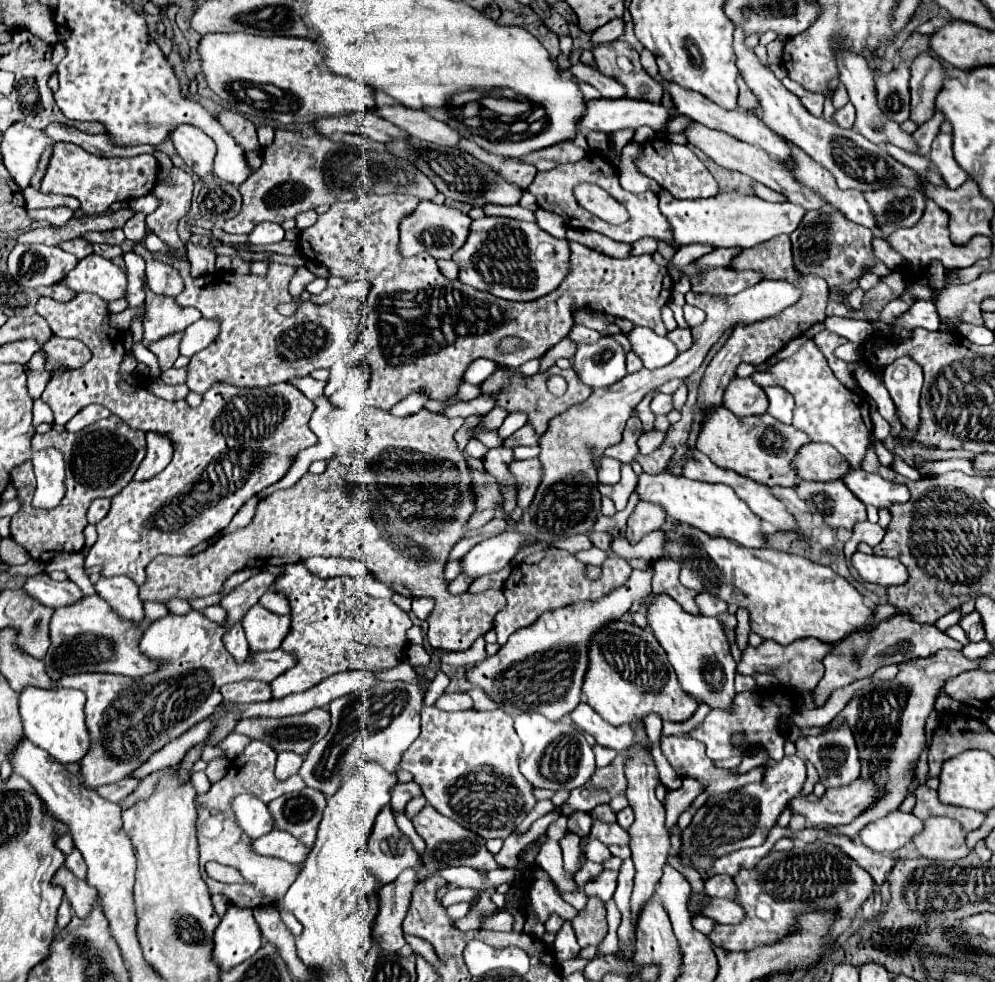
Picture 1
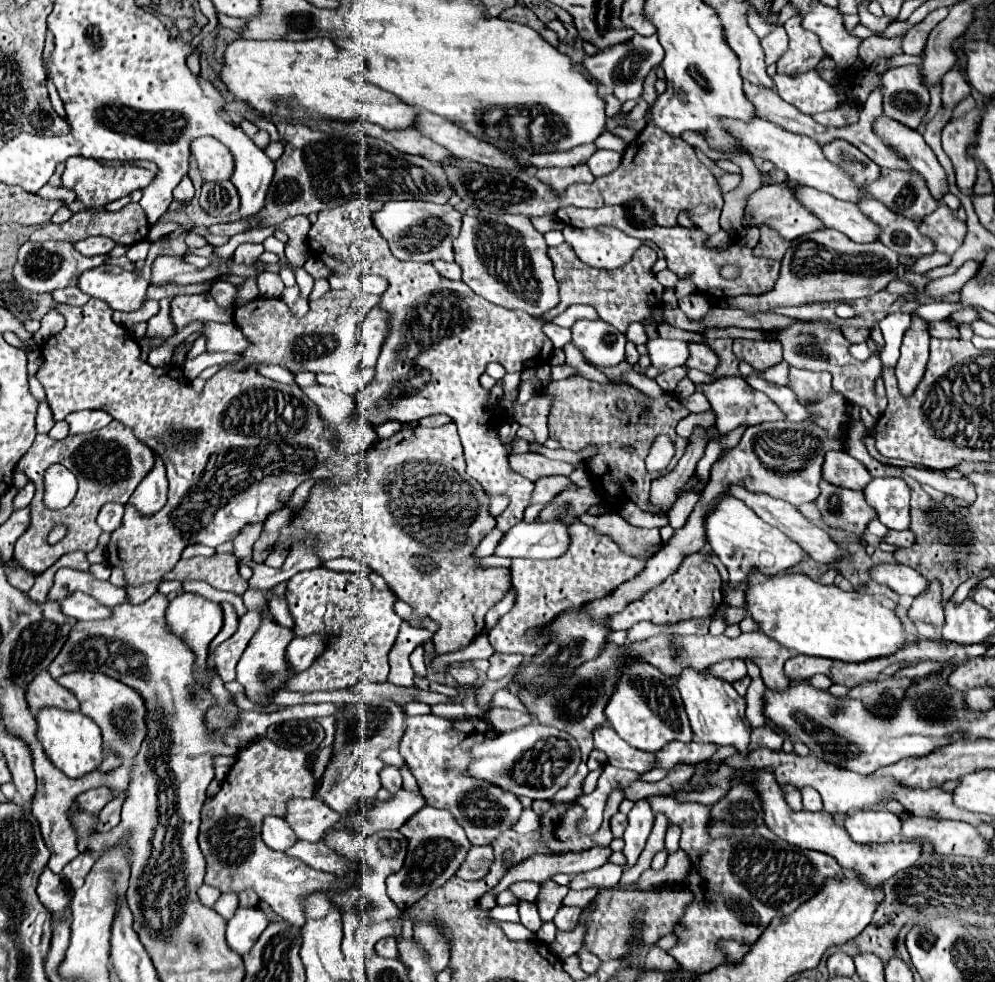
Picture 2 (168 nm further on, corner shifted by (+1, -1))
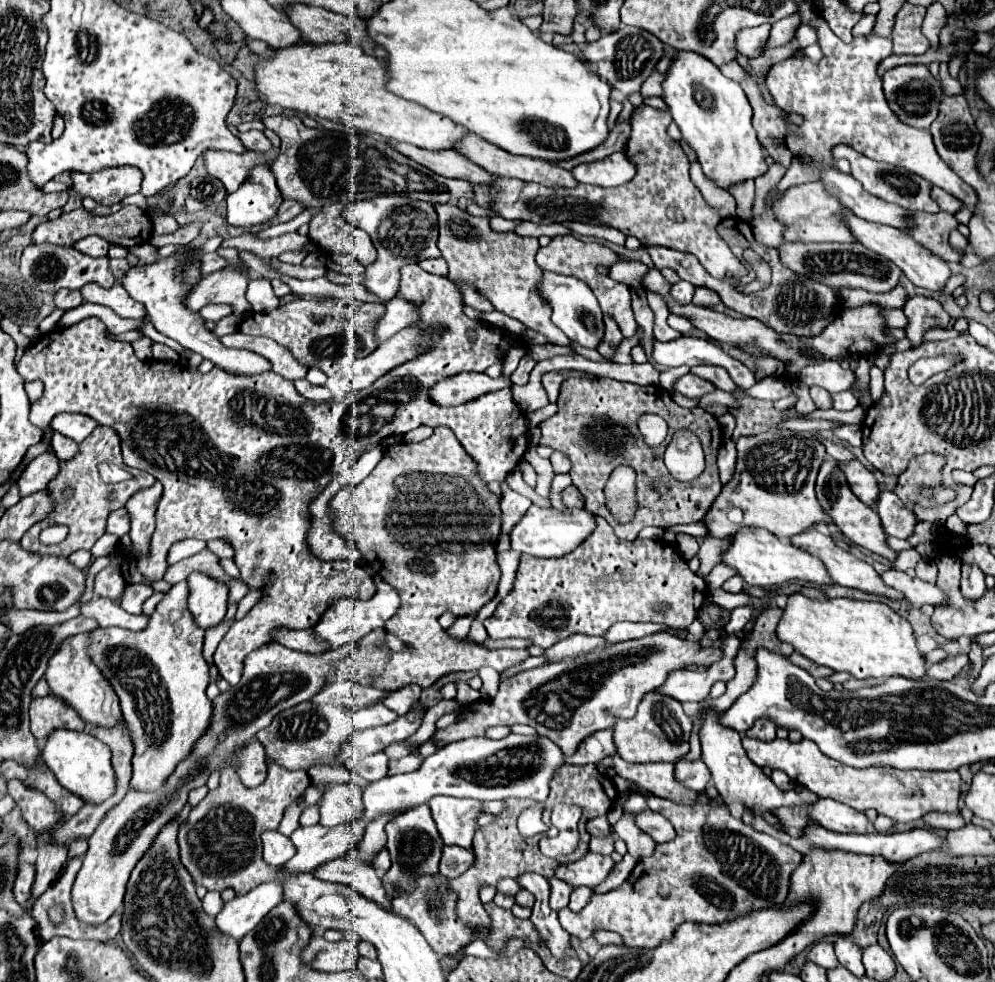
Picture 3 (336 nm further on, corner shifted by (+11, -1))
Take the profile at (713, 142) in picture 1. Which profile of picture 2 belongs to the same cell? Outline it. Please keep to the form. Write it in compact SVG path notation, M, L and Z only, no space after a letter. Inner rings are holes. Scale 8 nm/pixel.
M799 186L795 192L799 200L807 206L807 210L811 210L827 228L847 234L853 242L867 244L879 240L879 226L871 218L867 218L857 206L851 206L851 202L839 202L829 194L811 190L807 186Z

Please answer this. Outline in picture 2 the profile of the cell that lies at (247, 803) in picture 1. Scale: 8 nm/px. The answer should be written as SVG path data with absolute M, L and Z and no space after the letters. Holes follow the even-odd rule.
M267 816L263 822L263 842L277 852L287 852L299 838L283 818Z

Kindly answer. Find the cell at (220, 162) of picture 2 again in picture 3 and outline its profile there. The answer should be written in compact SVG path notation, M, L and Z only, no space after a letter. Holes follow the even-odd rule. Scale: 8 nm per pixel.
M205 150L203 160L205 160L207 174L219 178L223 186L227 188L227 192L237 190L237 186L247 178L247 172L253 164L257 162L271 164L271 160L263 152L235 154L235 152L225 152L225 150Z

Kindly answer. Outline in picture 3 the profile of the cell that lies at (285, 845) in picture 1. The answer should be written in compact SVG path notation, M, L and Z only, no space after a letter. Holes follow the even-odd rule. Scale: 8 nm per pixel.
M355 850L347 856L333 858L333 860L325 862L325 866L319 866L317 870L313 870L313 876L327 880L327 882L347 884L357 894L363 894L365 898L391 910L391 902L385 896L385 888L383 888L381 878L375 874L375 868L365 866L365 862L361 862L357 858Z

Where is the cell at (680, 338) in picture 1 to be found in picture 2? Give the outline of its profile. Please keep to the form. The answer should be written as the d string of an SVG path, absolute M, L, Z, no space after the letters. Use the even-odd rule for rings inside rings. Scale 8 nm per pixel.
M691 342L691 358L687 360L687 366L689 368L697 368L705 374L713 374L717 364L719 364L719 358L705 346L705 344L695 344Z

